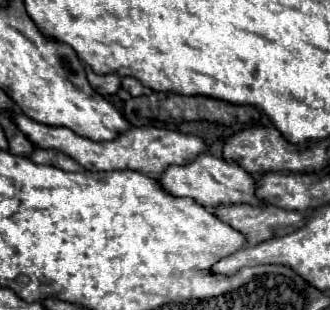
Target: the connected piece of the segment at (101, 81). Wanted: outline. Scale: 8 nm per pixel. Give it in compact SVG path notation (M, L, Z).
M85 67L87 75L89 75L89 83L93 85L93 89L99 93L99 95L113 95L117 93L117 89L121 87L121 77L119 75L97 75L93 73L91 67Z

